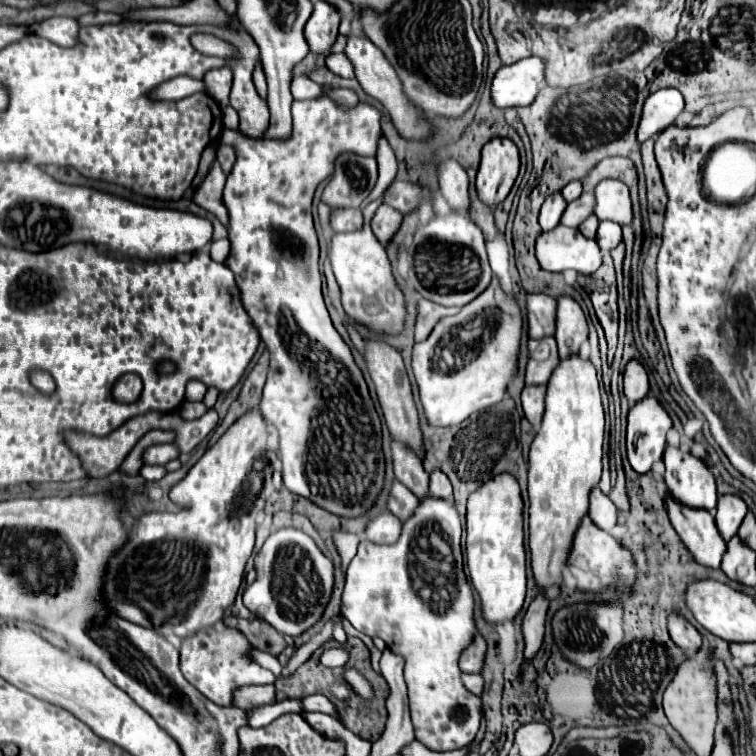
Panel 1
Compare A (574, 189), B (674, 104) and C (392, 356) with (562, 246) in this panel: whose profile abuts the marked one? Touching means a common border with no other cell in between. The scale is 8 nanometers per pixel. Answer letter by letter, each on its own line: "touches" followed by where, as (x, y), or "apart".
A: apart
B: apart
C: apart

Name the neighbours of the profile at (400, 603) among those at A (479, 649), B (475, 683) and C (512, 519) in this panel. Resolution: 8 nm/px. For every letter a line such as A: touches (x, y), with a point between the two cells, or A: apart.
A: touches (463, 651)
B: touches (466, 687)
C: touches (470, 583)

